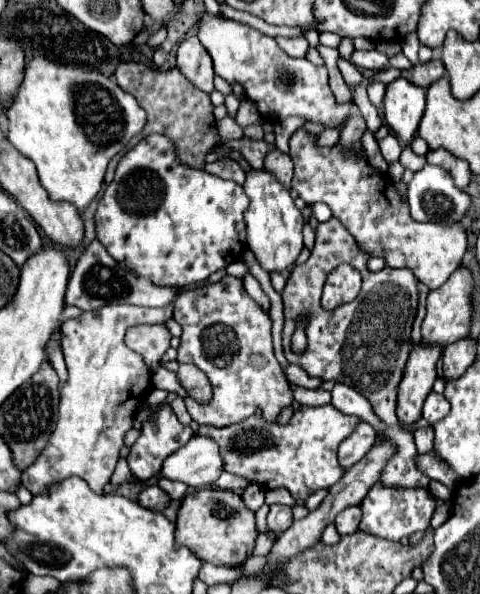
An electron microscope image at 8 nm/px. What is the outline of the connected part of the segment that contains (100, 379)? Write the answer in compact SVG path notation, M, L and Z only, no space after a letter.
M111 304L63 322L61 348L67 364L67 380L61 382L57 426L39 458L21 478L21 484L31 494L43 496L49 492L49 486L63 480L63 476L79 476L95 494L103 494L103 486L111 480L119 452L125 444L125 434L133 428L135 410L129 410L125 402L135 398L137 404L143 404L143 392L149 392L151 388L149 380L133 390L131 382L137 382L139 374L151 372L151 368L145 364L141 354L125 346L123 334L135 324L165 323L171 318L171 312L173 306L145 308L133 304Z

